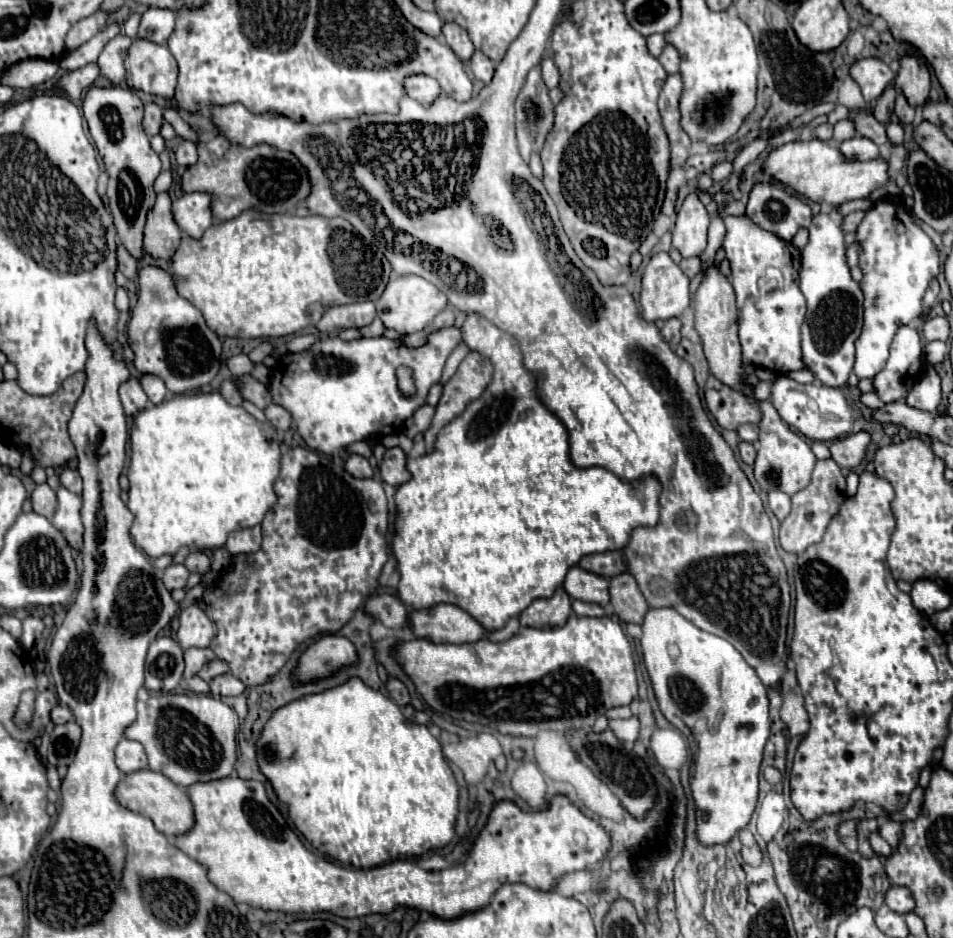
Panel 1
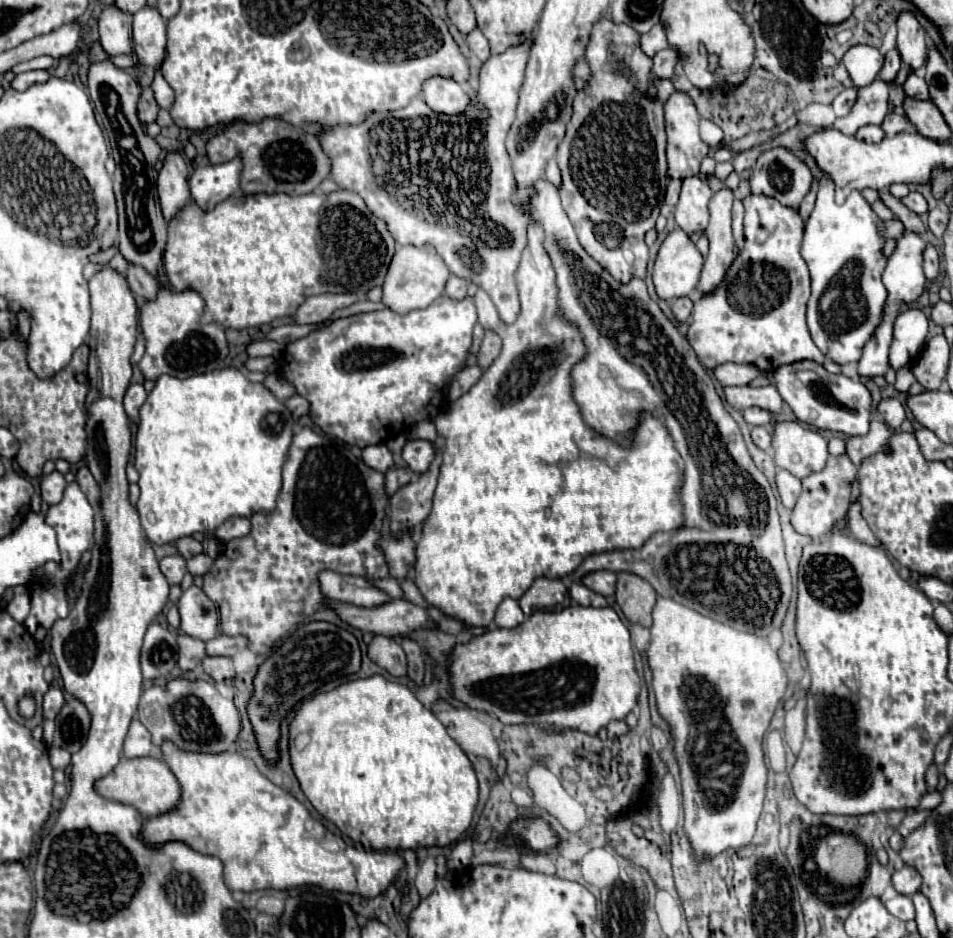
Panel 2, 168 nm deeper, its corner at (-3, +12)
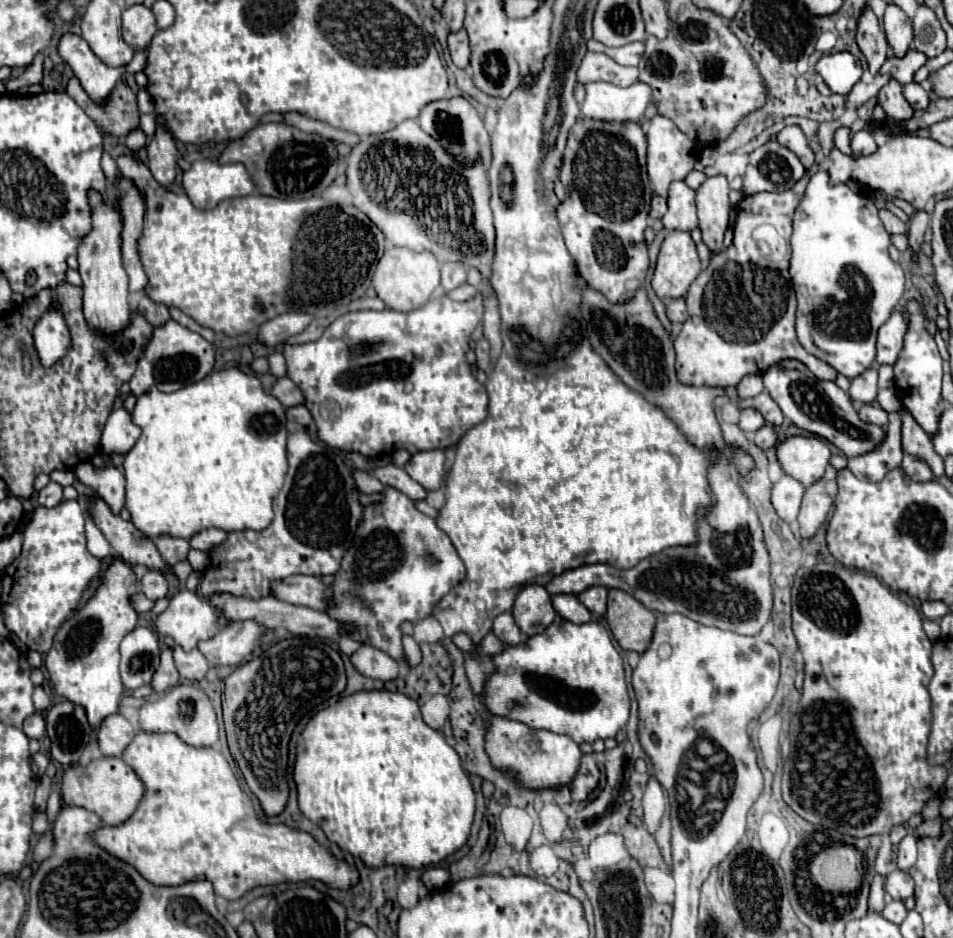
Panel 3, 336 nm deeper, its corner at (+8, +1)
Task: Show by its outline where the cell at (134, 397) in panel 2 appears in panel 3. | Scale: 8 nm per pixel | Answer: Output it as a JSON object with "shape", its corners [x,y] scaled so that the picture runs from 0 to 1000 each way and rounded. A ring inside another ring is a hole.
{"shape":[[[130,434],[120,436],[107,462],[107,481],[113,485],[118,483],[132,485],[141,477],[145,466],[147,466],[147,457],[139,451],[136,440],[132,440]]]}

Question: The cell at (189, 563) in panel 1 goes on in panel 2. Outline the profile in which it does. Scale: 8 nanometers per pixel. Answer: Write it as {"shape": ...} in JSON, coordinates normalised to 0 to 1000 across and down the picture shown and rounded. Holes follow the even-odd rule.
{"shape":[[[188,574],[188,576],[184,578],[184,584],[186,584],[186,588],[188,588],[192,595],[203,595],[203,593],[207,593],[207,591],[213,588],[211,578],[205,576],[205,574]]]}

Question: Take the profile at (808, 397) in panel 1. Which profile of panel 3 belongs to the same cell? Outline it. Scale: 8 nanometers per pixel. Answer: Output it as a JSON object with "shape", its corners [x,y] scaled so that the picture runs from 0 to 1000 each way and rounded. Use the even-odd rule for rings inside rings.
{"shape":[[[818,385],[810,389],[802,400],[802,413],[821,436],[823,445],[831,447],[835,455],[860,464],[875,472],[888,487],[900,487],[917,481],[930,466],[930,459],[921,453],[907,451],[894,434],[894,425],[875,406],[856,404],[839,385]]]}

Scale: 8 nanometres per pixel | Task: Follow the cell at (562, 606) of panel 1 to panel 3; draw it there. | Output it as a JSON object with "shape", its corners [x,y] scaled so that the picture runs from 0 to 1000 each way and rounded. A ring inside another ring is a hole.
{"shape":[[[552,624],[541,636],[537,656],[546,673],[558,679],[569,675],[569,671],[581,662],[583,651],[579,647],[577,632],[573,632],[569,624]]]}

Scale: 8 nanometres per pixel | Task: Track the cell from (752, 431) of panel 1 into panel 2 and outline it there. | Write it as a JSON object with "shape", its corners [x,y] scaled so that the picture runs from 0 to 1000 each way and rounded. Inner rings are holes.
{"shape":[[[794,433],[784,435],[784,437],[780,439],[780,446],[782,446],[782,450],[788,452],[788,454],[805,454],[805,452],[809,450],[809,441],[807,441],[805,437],[794,435]]]}

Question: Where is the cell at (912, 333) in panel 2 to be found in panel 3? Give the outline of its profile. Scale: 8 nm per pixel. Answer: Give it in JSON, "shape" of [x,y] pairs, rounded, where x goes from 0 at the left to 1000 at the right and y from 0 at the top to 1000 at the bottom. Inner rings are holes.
{"shape":[[[938,332],[934,340],[921,351],[921,381],[919,381],[921,387],[938,389],[942,376],[946,374],[951,346],[953,342],[949,340],[949,336]]]}

